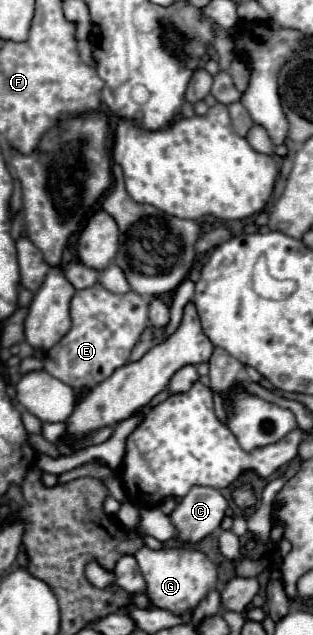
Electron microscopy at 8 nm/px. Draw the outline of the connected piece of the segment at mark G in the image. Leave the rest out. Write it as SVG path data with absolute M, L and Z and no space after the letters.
M148 546L140 548L134 558L144 574L148 584L146 594L156 608L170 610L174 614L184 614L190 608L196 608L198 602L218 586L216 566L198 550L188 548L168 548L168 550L150 550Z

